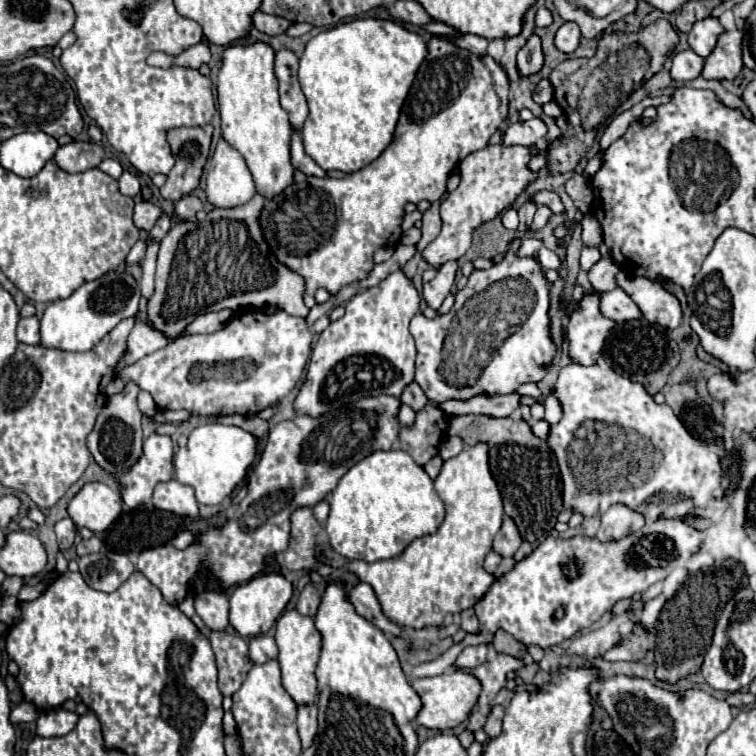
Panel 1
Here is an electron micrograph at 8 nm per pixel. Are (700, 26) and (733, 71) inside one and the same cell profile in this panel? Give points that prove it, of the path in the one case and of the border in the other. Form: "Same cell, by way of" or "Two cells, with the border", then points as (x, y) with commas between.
Two cells, with the border (705, 60), (709, 58), (709, 55), (711, 55), (713, 49), (715, 49), (718, 38), (726, 31)

